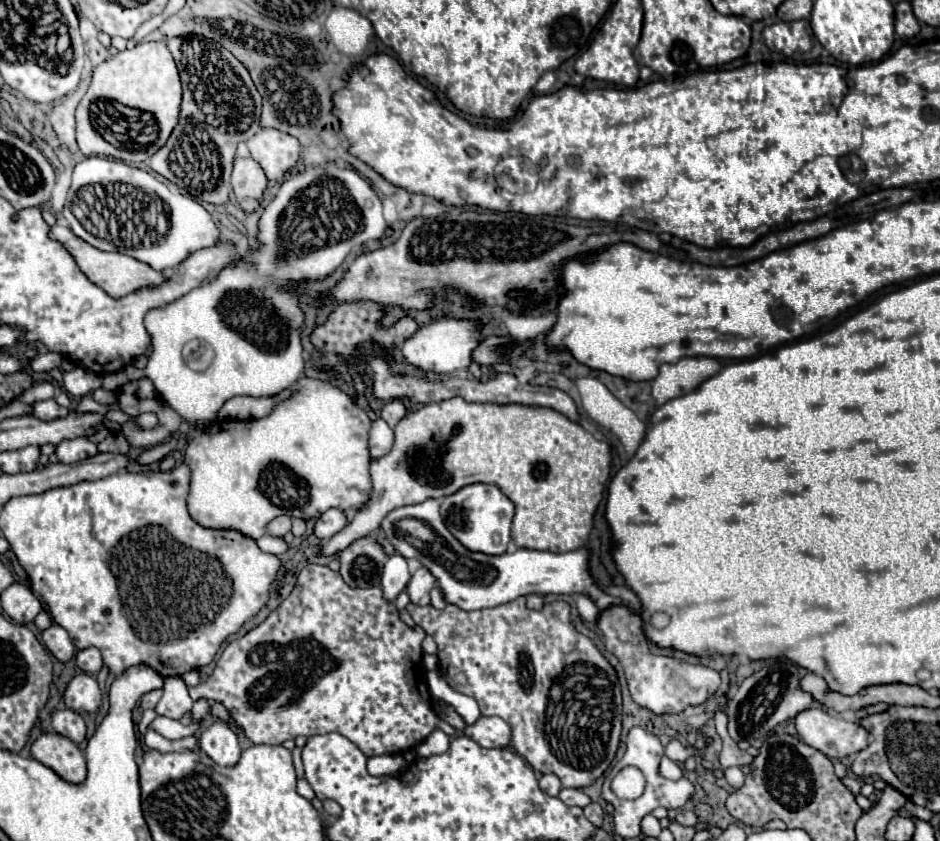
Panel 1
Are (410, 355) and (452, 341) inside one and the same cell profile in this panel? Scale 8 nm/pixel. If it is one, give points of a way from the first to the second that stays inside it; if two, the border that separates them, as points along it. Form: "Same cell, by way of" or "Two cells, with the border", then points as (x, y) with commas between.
Same cell, by way of (441, 348)

